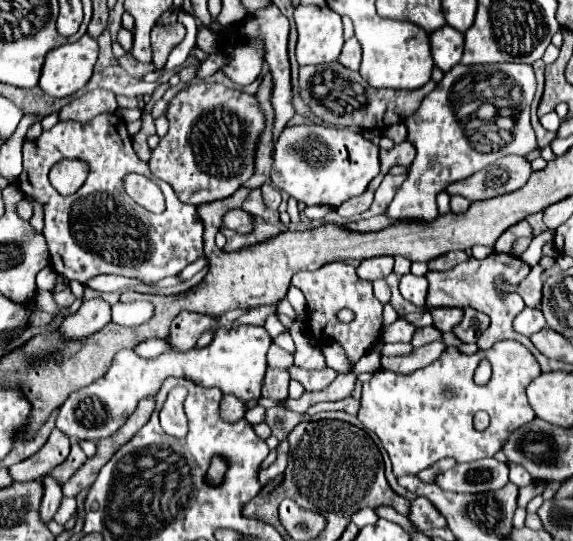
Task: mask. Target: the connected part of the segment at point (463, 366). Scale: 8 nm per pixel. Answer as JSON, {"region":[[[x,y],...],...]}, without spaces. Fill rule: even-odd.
{"region":[[[498,341],[490,349],[486,351],[480,349],[474,355],[466,355],[458,347],[446,347],[434,363],[422,369],[416,369],[410,375],[392,373],[386,369],[376,371],[376,375],[362,387],[362,407],[358,411],[358,419],[362,421],[366,429],[374,431],[378,439],[382,441],[382,447],[390,455],[396,477],[416,475],[422,469],[446,457],[454,457],[458,463],[478,461],[484,457],[492,457],[496,451],[500,451],[500,447],[506,441],[506,435],[512,429],[534,419],[534,409],[530,407],[526,399],[526,385],[538,375],[540,375],[540,367],[538,367],[536,357],[518,341]],[[482,359],[488,359],[490,363],[494,363],[494,373],[486,385],[476,385],[472,377]],[[480,409],[490,415],[490,425],[486,431],[476,431],[472,427],[474,413]]]}

